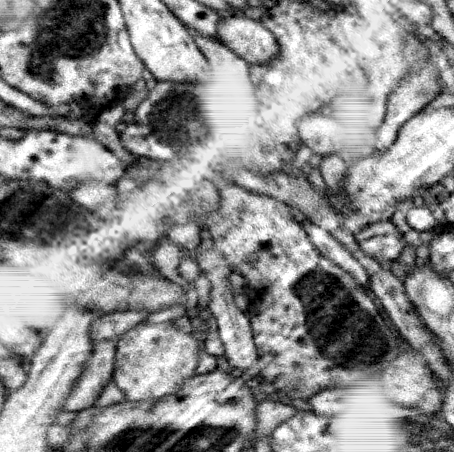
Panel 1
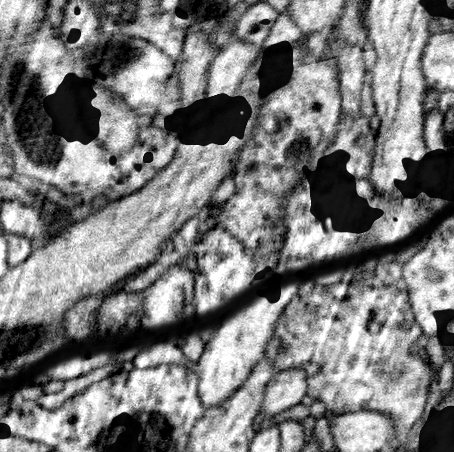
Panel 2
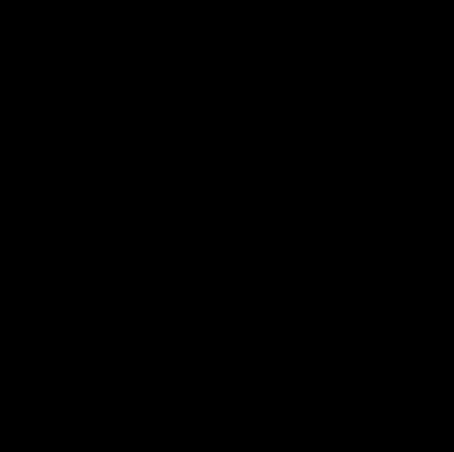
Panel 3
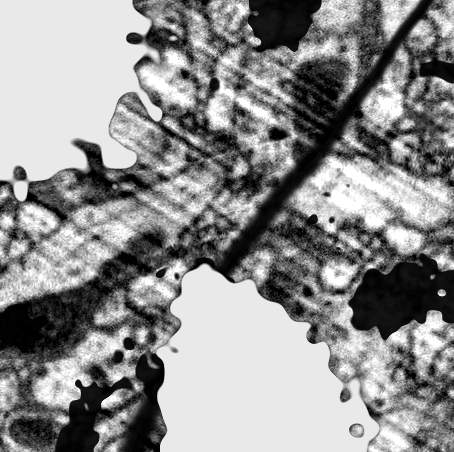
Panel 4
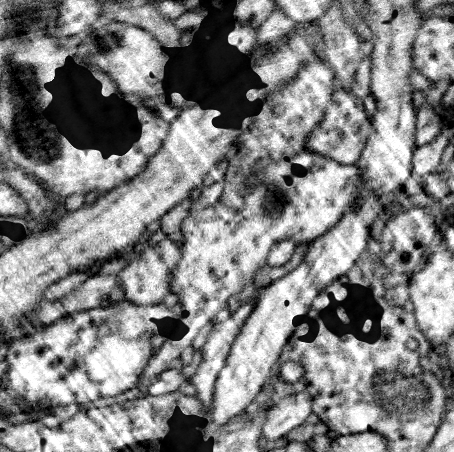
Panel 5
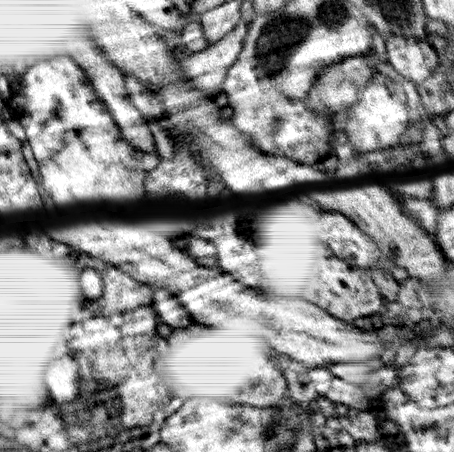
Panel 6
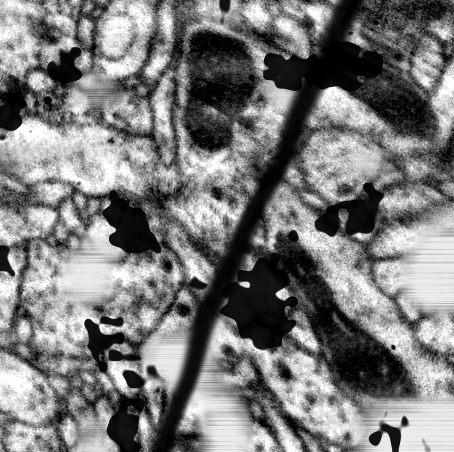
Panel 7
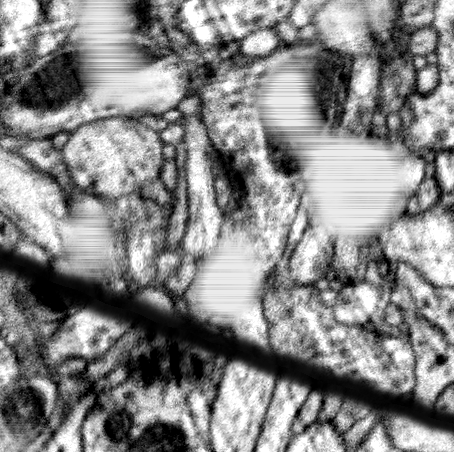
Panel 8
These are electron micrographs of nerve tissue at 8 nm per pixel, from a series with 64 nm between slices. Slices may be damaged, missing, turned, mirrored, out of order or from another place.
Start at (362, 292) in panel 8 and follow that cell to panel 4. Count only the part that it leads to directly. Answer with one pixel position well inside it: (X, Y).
(337, 271)

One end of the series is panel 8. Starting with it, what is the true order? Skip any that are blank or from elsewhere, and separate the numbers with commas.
8, 1, 7, 4, 2, 5, 6

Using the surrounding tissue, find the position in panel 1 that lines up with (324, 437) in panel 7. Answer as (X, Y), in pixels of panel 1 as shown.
(9, 135)

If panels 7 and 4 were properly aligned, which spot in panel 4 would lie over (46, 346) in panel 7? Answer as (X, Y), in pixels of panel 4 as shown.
(371, 388)

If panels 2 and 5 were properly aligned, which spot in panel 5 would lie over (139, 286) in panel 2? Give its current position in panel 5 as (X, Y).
(130, 264)

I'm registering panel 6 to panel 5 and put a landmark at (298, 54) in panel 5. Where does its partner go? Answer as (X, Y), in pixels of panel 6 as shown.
(407, 248)

